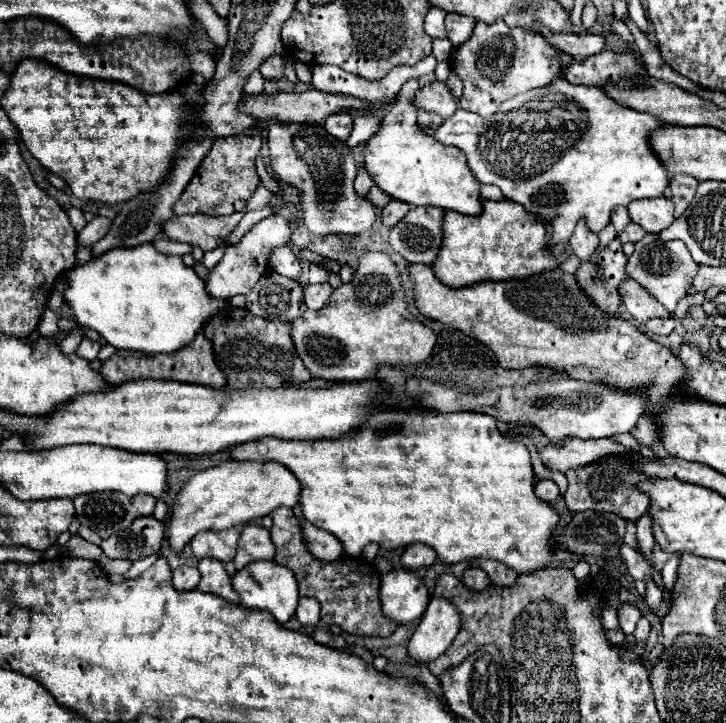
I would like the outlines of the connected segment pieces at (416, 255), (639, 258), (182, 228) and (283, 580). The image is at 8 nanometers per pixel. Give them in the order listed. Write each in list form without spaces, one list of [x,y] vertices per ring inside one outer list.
[[[411,207],[391,229],[389,243],[407,261],[431,265],[441,247],[443,211],[439,207]]]
[[[645,235],[641,241],[635,243],[635,253],[627,261],[627,275],[635,279],[641,287],[647,289],[651,297],[655,297],[669,313],[675,311],[677,301],[687,295],[687,289],[697,273],[697,263],[689,255],[685,243],[681,241],[665,241],[657,239],[657,235]]]
[[[237,213],[229,217],[211,217],[211,215],[173,215],[163,223],[163,235],[171,241],[197,245],[203,251],[227,245],[225,237],[235,229]]]
[[[255,561],[255,563],[249,563],[247,567],[243,567],[241,571],[237,571],[237,575],[233,577],[233,589],[241,595],[243,607],[271,611],[273,617],[281,625],[293,617],[293,613],[297,609],[297,601],[299,601],[297,581],[293,579],[293,571],[279,567],[273,561]]]

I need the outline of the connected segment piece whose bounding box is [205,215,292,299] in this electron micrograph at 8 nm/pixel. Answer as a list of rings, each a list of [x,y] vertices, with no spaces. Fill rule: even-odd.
[[[273,215],[257,223],[239,243],[227,245],[223,259],[217,263],[215,269],[209,271],[205,279],[205,289],[213,299],[227,299],[227,295],[247,295],[251,287],[257,283],[261,275],[265,275],[269,267],[269,251],[275,247],[286,245],[291,237],[292,230],[289,221],[281,215]]]

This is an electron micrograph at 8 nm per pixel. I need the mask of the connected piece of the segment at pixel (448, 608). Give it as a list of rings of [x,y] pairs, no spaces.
[[[431,597],[429,607],[409,641],[409,655],[417,663],[429,663],[443,655],[459,633],[461,615],[445,597]]]

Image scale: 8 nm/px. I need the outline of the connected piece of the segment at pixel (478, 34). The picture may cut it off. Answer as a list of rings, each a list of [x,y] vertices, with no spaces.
[[[501,19],[493,23],[477,21],[473,35],[459,47],[451,49],[449,65],[463,81],[459,105],[465,111],[477,113],[481,117],[493,115],[493,111],[497,111],[497,107],[513,95],[545,87],[561,73],[555,47],[551,47],[541,35],[521,27],[509,27]]]

